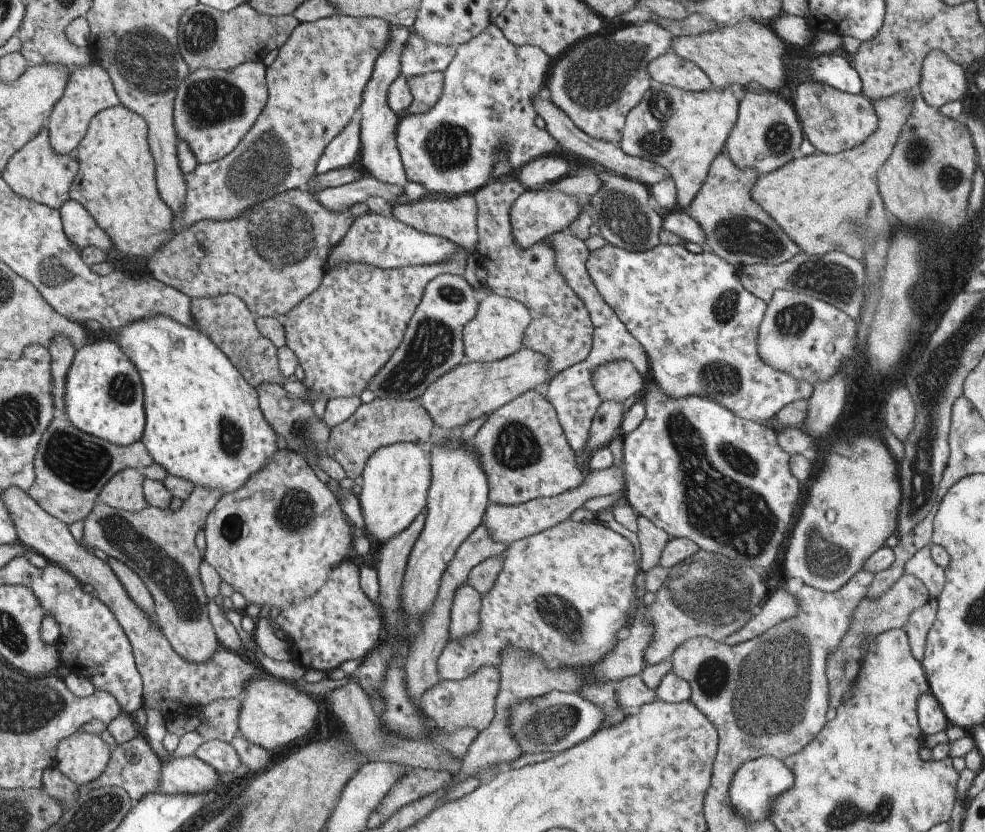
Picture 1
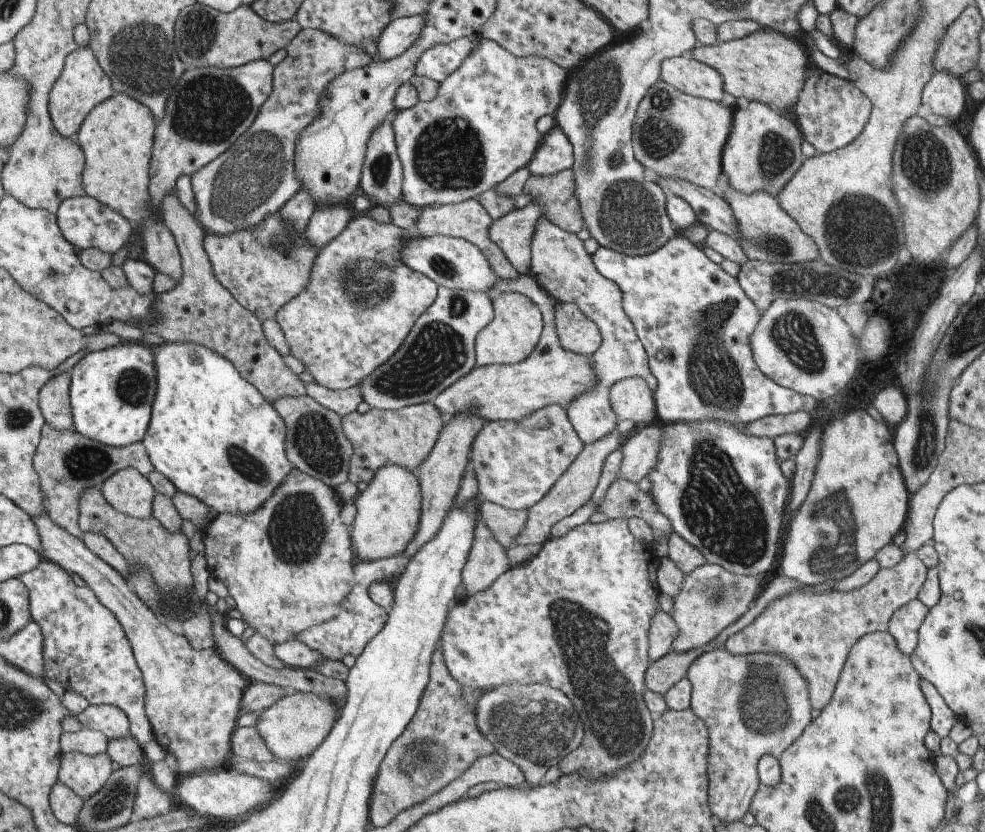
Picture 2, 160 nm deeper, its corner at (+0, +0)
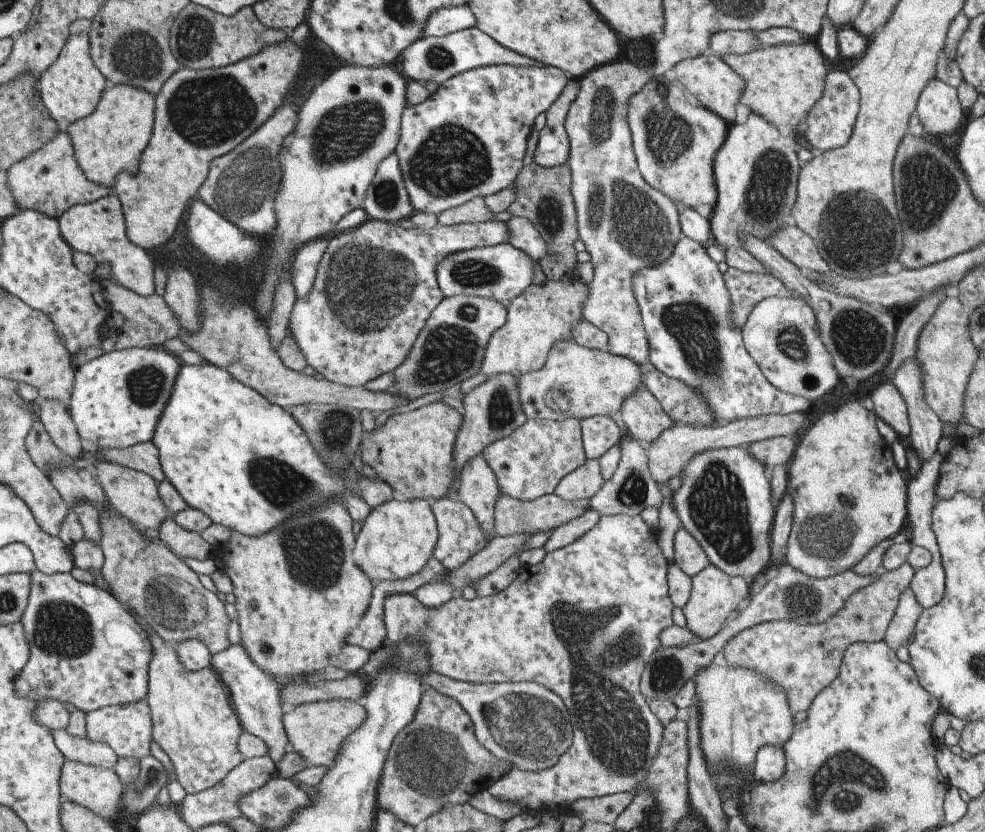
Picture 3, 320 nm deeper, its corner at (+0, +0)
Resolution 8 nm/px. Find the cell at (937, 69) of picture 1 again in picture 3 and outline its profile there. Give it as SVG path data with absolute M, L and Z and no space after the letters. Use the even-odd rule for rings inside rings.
M935 78L919 93L915 108L923 135L933 139L939 134L951 134L963 120L956 89Z

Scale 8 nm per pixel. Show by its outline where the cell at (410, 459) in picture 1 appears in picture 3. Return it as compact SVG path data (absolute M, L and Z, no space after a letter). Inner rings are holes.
M425 499L405 502L391 500L370 509L370 514L355 534L351 557L357 568L373 583L402 581L411 575L424 574L437 540L431 503Z

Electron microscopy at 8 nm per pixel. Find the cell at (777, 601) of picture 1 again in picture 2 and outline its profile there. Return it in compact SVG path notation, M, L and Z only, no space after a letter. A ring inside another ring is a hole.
M914 552L907 553L895 566L879 568L861 588L825 593L789 593L772 601L768 610L749 626L731 635L723 648L732 655L761 652L783 657L806 682L809 704L813 709L821 710L833 694L853 643L867 633L886 632L893 611L919 598L918 590L925 580L926 569Z

